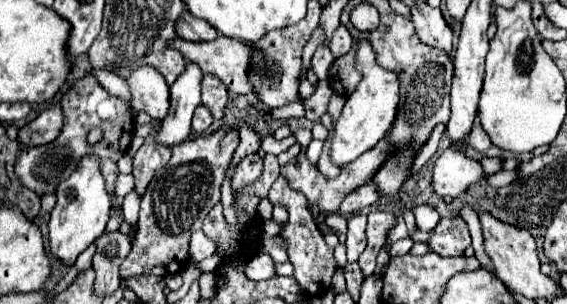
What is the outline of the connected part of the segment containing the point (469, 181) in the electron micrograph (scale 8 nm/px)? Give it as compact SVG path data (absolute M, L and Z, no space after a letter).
M464 141L452 143L434 165L432 187L440 197L464 195L472 185L484 179L484 169L478 159L472 159L464 151Z

